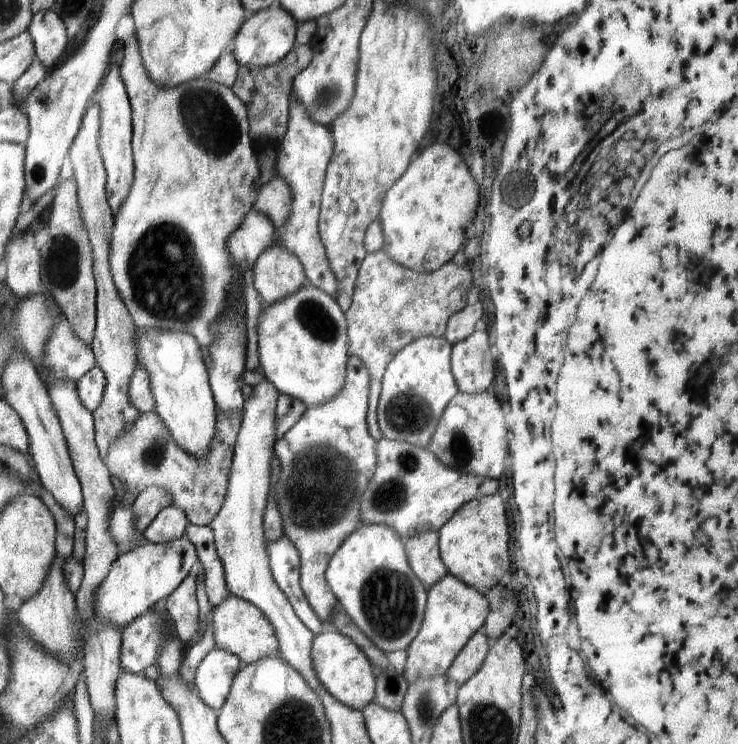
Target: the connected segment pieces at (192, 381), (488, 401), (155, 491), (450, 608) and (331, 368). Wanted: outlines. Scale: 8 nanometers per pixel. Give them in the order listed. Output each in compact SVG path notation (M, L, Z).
M146 329L137 332L137 352L140 366L149 374L155 413L184 452L198 459L205 457L212 446L218 408L202 358L202 347L191 334L182 331Z
M486 391L459 392L444 409L426 448L448 468L498 480L504 472L504 459L508 454L507 432L505 414L495 395Z
M148 487L138 492L132 508L137 529L143 533L145 528L158 516L158 513L173 504L173 496L165 488Z
M447 572L434 586L429 587L423 623L407 648L408 659L403 675L408 684L414 679L429 679L446 673L468 639L482 629L488 613L488 599L452 573Z
M307 282L297 293L266 306L257 322L260 370L279 393L301 401L306 408L331 401L347 378L346 317L339 304Z

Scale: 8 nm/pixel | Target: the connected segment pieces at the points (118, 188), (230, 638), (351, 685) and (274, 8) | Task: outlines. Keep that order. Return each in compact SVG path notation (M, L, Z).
M122 43L117 45L117 50L113 55L111 65L109 66L106 76L103 78L99 90L96 92L95 100L100 107L100 136L98 139L99 153L103 160L107 181L105 184L106 198L114 215L117 209L124 202L124 199L130 192L132 181L135 177L135 164L133 161L133 150L131 138L133 133L133 118L132 109L129 101L129 96L120 74L120 61L123 55Z
M230 595L212 610L211 618L216 647L235 654L242 666L266 657L281 656L276 633L273 632L266 615L247 600Z
M331 628L320 631L313 638L311 659L315 677L337 701L359 711L374 702L376 676L371 662L351 638Z
M277 3L272 4L244 21L229 50L236 57L239 66L261 67L274 64L292 50L296 43L297 27L297 22L284 7Z

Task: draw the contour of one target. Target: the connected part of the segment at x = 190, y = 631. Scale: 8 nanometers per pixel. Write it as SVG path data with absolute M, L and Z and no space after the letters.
M192 572L162 602L177 636L186 644L197 639L199 632L199 606L197 603L197 580Z

